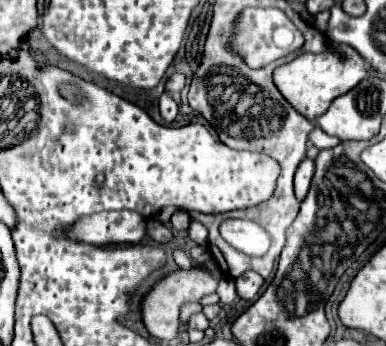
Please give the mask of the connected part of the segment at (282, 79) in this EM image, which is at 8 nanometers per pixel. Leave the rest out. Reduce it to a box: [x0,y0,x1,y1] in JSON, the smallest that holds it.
[274,41,368,121]

